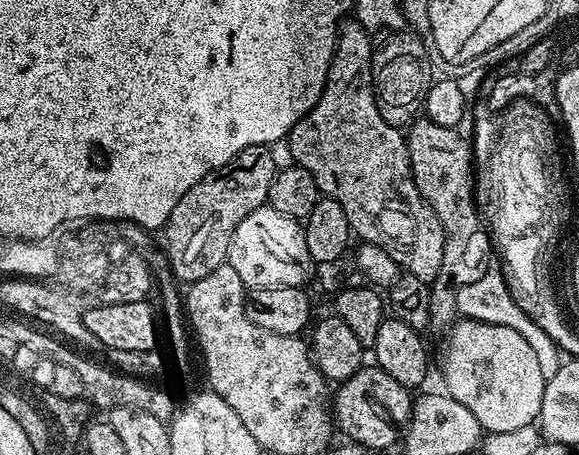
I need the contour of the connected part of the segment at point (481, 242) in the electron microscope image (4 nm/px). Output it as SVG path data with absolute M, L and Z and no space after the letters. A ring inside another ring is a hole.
M416 119L407 126L406 140L412 178L422 199L432 208L444 228L442 267L431 282L428 324L434 330L447 330L457 320L455 296L466 284L486 275L494 261L494 250L485 222L476 214L478 200L474 192L474 150L459 128L438 127L427 119Z

